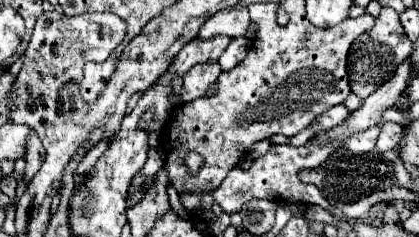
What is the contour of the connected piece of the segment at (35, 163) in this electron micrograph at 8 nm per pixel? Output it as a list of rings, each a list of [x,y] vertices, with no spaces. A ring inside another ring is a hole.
[[[32,131],[32,135],[28,137],[28,151],[26,151],[26,173],[24,173],[26,183],[32,181],[32,175],[38,171],[42,159],[44,159],[44,147],[42,147],[38,135]]]

